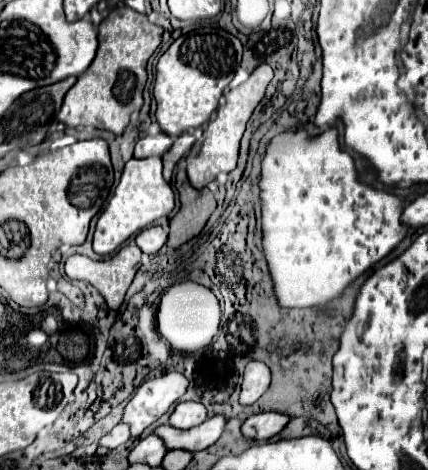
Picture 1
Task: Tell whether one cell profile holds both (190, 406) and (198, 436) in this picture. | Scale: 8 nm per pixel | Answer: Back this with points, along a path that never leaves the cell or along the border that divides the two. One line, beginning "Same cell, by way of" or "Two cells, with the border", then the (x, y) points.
Two cells, with the border (169, 424), (177, 429), (192, 429), (206, 421), (208, 416)

